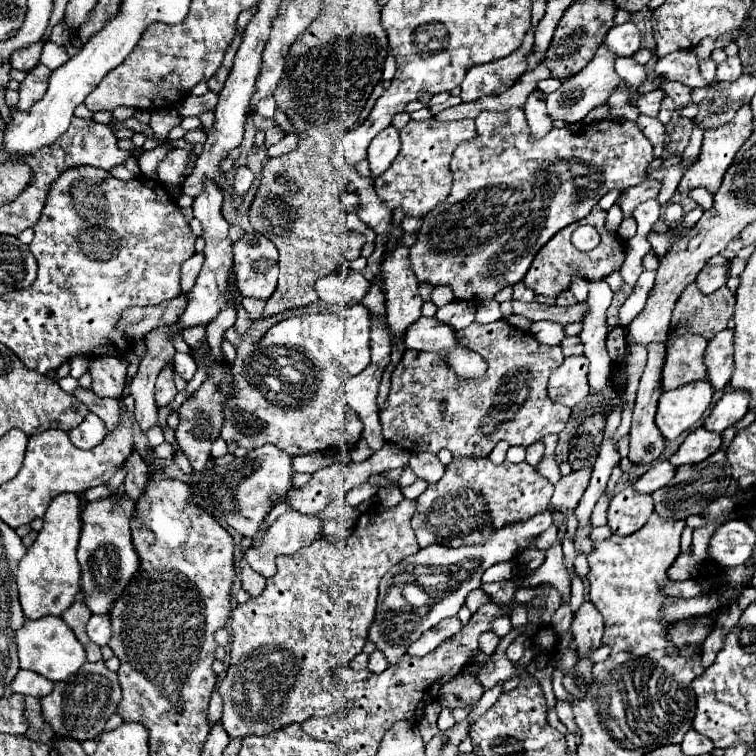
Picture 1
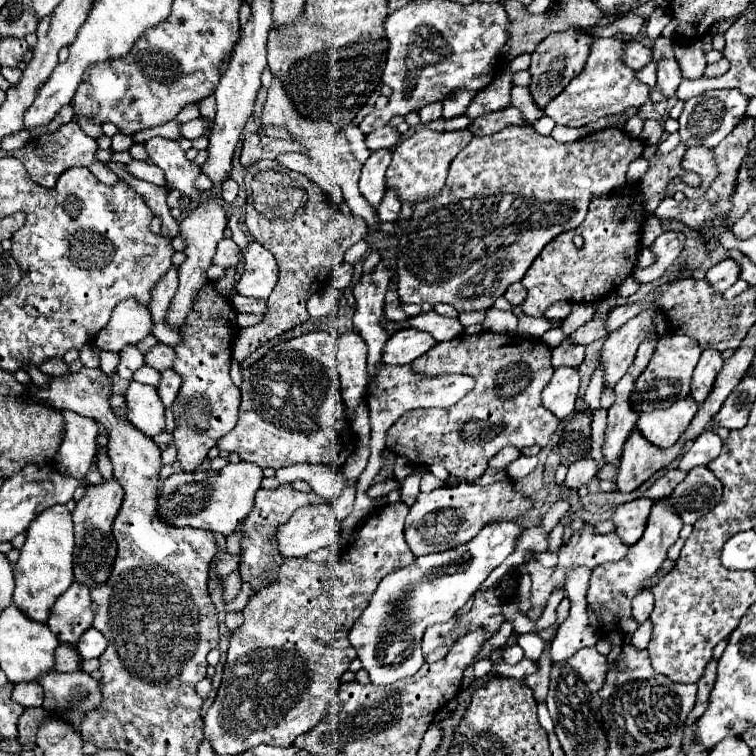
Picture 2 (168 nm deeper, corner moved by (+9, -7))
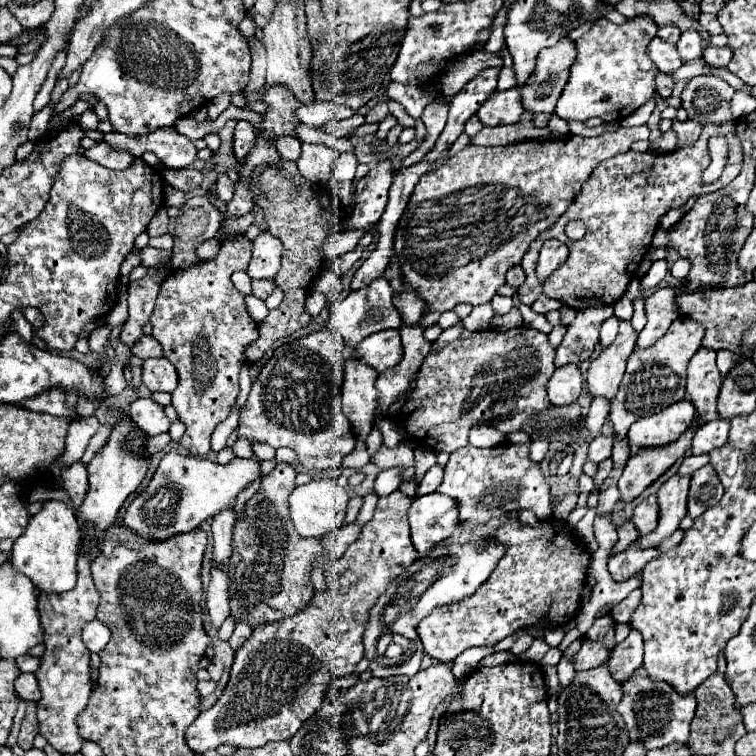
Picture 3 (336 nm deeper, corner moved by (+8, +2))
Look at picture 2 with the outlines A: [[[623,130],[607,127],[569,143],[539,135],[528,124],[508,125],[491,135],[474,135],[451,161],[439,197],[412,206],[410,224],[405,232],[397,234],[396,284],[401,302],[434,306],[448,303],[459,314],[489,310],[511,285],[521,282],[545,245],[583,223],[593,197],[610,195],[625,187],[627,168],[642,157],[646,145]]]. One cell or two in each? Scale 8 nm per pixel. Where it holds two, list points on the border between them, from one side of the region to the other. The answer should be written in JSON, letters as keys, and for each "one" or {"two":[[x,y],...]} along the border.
{"A":"one"}

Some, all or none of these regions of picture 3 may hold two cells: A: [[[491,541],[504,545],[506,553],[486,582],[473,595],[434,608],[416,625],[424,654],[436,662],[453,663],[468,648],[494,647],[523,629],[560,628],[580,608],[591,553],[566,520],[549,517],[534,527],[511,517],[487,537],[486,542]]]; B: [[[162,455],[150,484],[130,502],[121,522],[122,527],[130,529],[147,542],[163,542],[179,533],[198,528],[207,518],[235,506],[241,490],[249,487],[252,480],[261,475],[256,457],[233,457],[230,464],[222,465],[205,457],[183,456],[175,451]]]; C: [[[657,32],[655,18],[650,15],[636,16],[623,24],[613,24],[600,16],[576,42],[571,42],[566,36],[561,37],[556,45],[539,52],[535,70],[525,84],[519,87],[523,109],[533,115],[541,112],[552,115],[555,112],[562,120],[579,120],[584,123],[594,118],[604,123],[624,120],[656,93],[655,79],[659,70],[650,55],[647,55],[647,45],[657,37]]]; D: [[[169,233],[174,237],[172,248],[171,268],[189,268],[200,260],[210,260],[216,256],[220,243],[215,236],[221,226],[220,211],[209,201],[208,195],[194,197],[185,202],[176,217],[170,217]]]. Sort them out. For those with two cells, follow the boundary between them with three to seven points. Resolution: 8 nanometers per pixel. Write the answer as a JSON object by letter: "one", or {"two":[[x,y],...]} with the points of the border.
{"A":"one","B":"one","C":{"two":[[575,42],[575,58],[569,68],[567,81],[555,104],[555,111]]},"D":{"two":[[214,238],[203,241],[195,248],[196,254],[200,259]]}}

